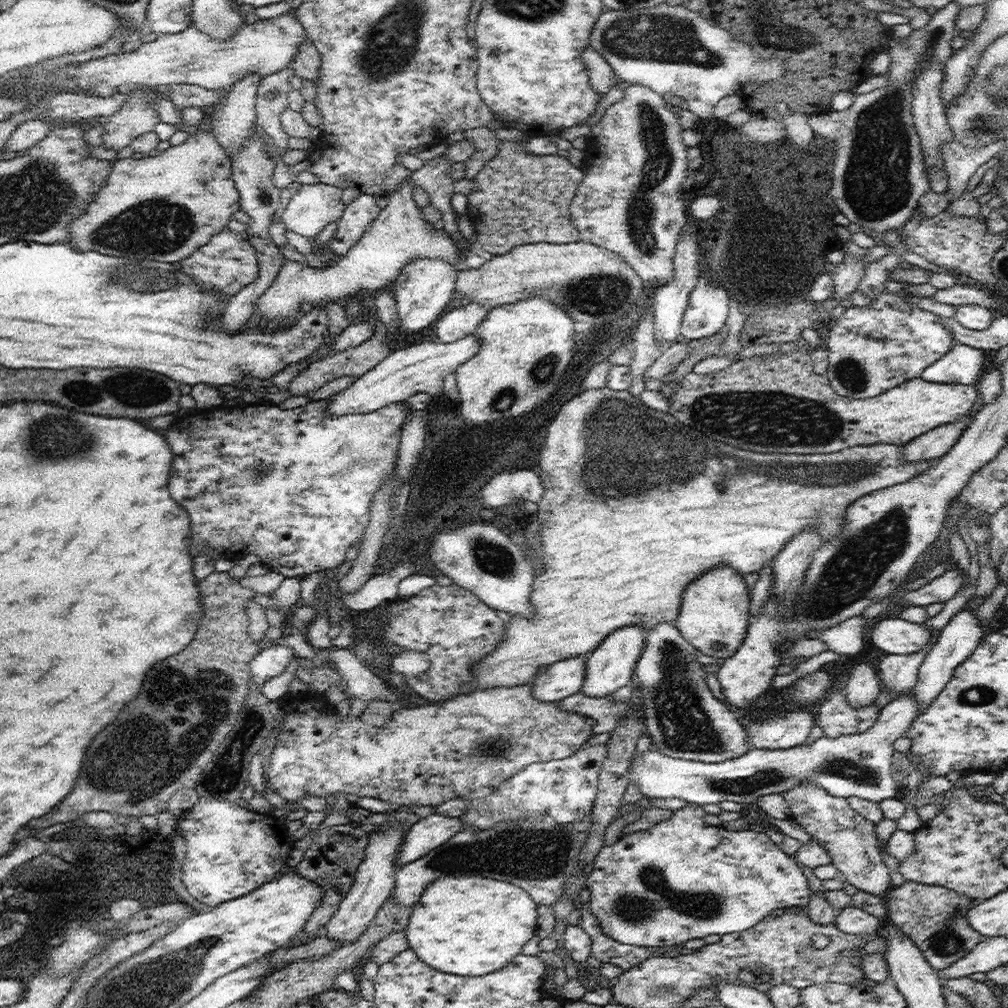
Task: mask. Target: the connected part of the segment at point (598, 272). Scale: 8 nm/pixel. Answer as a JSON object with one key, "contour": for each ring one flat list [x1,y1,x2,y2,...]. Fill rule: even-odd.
{"contour":[[536,242,515,246,506,254,496,255,484,266,473,269,458,269,455,293,465,302,474,302,492,309,494,306,513,304,522,298,543,296,565,310,574,321,575,332,590,331,597,324,612,322,628,312,639,299,644,282,622,256,596,246,591,242,568,244]]}

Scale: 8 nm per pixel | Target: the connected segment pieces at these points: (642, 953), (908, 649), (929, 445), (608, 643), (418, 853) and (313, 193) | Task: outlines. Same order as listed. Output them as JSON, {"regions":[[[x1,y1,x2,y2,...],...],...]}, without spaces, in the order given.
{"regions":[[[586,903,581,910,582,923,579,924,591,939,591,956,597,958,601,964,609,963,628,971,635,965,640,964,646,958,654,957,654,950,649,952,644,946,622,944,606,934,603,934,600,923,592,914,589,903]],[[887,618,875,623,871,639,873,644,890,654,912,654,918,652,928,643,933,644,935,634,926,628,925,623,914,623,897,618]],[[965,414,962,420,941,424,913,438,907,445,903,445,906,463,924,459,937,460,945,456,956,444,963,430,972,422,972,416,972,414]],[[630,625,609,634,587,657,586,674,581,691,588,696,608,697,634,680,636,663,645,647,648,630,644,625]],[[431,813,421,818,405,833,395,860,397,868,422,858,462,829,463,822,458,817]],[[308,184,301,185,299,193,292,195,281,217,286,229,314,240,327,224,340,220,345,208,341,188]]]}

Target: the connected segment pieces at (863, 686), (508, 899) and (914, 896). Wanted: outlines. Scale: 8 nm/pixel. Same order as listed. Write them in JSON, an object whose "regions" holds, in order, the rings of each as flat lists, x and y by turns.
{"regions":[[[860,663,851,670,845,689,849,705,861,709,874,703,883,684,877,669,870,663]],[[436,878,413,906,405,934,420,961,440,973,484,976,504,969,536,931,537,904,520,888,486,878]],[[914,881,893,886,893,890,885,897,887,916,916,944,930,967,938,972,960,961,960,958,968,955,984,940,984,937,969,925,966,918,976,902,945,886,925,885]]]}

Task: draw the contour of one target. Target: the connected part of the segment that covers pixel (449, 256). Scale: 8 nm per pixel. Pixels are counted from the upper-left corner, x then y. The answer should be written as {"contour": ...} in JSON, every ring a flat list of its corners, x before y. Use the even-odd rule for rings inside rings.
{"contour":[[411,176,389,195,387,207,371,222,362,237,357,238,350,252,336,262,335,266,325,265,314,268,306,262,286,259,276,275,275,281,264,291,255,304,256,316,266,320,280,320,280,323,294,319,305,302,312,306,325,306,329,301,338,301,344,297,351,299,361,290,376,291,389,288,390,284,400,276,402,269,416,259,440,259,450,265,457,266,461,248,446,232,426,221,421,208,413,199]]}

